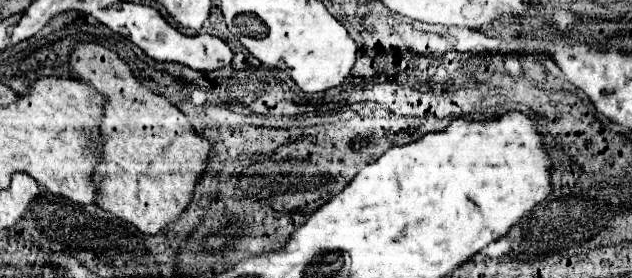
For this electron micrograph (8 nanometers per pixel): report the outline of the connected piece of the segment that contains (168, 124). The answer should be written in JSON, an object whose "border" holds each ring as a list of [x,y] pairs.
{"border":[[[79,44],[71,54],[73,76],[93,84],[107,96],[101,140],[103,156],[97,164],[99,208],[127,220],[145,236],[155,236],[177,222],[191,204],[197,182],[207,174],[211,142],[197,134],[185,114],[165,96],[157,96],[141,84],[131,68],[99,44]]]}

